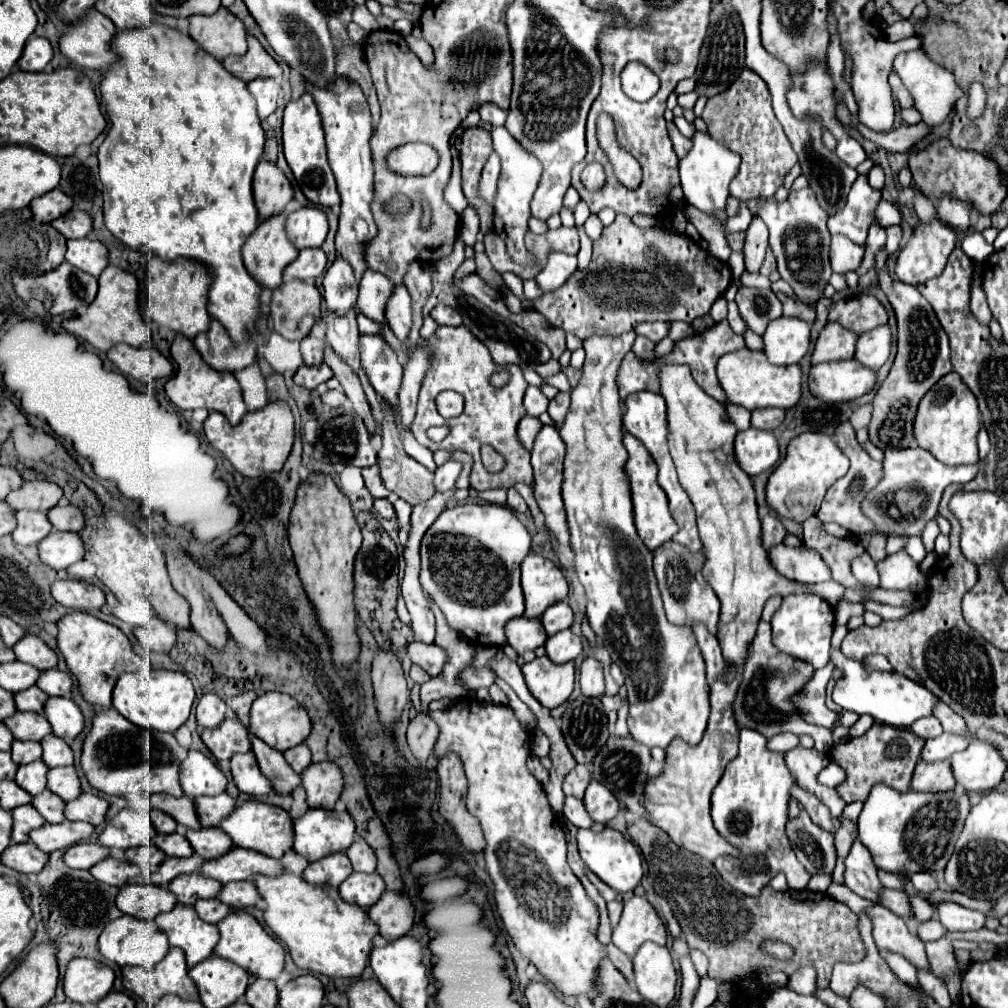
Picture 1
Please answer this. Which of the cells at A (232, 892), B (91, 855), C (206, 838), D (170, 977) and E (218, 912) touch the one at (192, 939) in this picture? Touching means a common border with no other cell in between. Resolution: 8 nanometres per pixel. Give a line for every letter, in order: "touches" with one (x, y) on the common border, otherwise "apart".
A: apart
B: apart
C: apart
D: touches (184, 954)
E: touches (201, 918)

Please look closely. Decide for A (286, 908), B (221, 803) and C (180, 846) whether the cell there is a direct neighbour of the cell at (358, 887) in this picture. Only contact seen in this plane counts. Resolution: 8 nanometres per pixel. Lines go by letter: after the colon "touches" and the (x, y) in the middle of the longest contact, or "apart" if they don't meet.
A: touches (350, 902)
B: apart
C: apart

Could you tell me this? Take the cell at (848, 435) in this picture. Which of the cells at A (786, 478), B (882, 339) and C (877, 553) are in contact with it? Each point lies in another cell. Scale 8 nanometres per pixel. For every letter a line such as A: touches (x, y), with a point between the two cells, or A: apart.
A: touches (838, 478)
B: apart
C: touches (865, 533)

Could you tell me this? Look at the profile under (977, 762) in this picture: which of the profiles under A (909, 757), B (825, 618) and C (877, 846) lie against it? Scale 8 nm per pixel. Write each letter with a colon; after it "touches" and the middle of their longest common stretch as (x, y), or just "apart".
A: apart
B: apart
C: touches (964, 791)

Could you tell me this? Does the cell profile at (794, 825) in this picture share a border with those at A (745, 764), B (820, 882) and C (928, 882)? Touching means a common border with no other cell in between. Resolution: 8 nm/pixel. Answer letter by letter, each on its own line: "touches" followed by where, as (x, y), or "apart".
A: touches (793, 849)
B: touches (821, 873)
C: apart

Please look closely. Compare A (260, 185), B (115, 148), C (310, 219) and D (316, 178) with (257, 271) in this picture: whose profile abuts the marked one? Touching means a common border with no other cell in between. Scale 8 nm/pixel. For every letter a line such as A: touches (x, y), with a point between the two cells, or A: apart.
A: touches (272, 216)
B: touches (243, 261)
C: touches (286, 236)
D: apart

